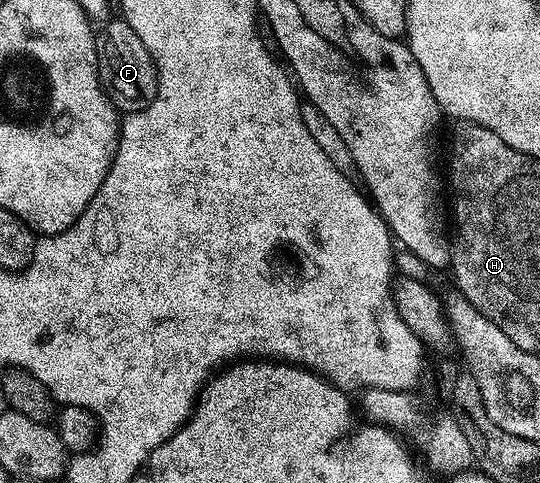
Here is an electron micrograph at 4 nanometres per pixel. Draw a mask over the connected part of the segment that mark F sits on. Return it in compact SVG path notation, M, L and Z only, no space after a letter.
M113 17L100 28L97 41L97 75L101 78L101 87L114 107L121 113L140 113L146 111L157 96L157 67L147 45L139 41L135 29L127 25L124 19Z

